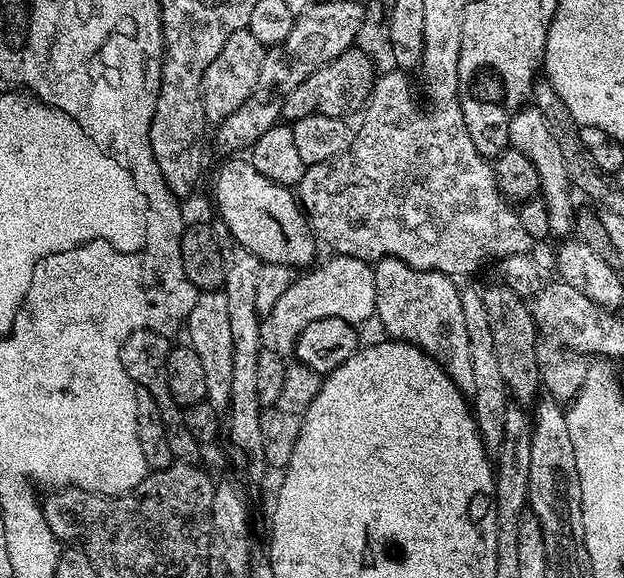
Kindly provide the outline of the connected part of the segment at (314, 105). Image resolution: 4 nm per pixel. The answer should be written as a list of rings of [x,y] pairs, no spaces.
[[[357,48],[345,50],[336,60],[324,64],[308,80],[304,80],[288,96],[282,99],[282,118],[294,123],[309,114],[323,114],[333,118],[350,116],[353,110],[361,111],[370,100],[370,92],[376,81],[376,68],[370,57]]]

